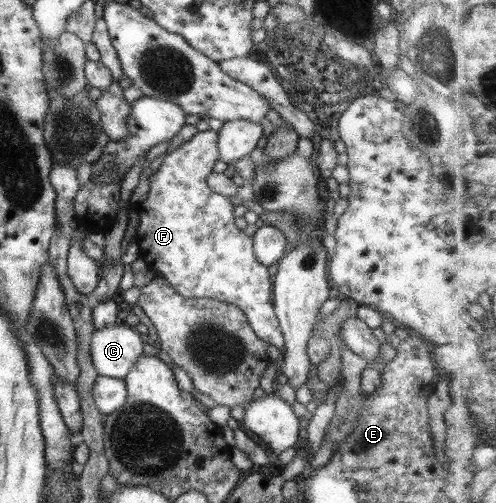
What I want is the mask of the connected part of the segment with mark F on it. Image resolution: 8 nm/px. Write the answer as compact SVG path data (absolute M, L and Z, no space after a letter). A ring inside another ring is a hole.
M211 129L198 131L186 143L172 145L176 151L166 155L159 170L148 177L146 200L133 207L138 214L135 231L137 249L146 266L155 275L164 278L180 297L210 298L239 307L254 335L271 343L282 353L283 335L274 313L268 270L255 259L253 239L234 226L234 205L227 197L212 193L206 186L206 176L212 172L214 163L219 161L216 137L217 133Z

